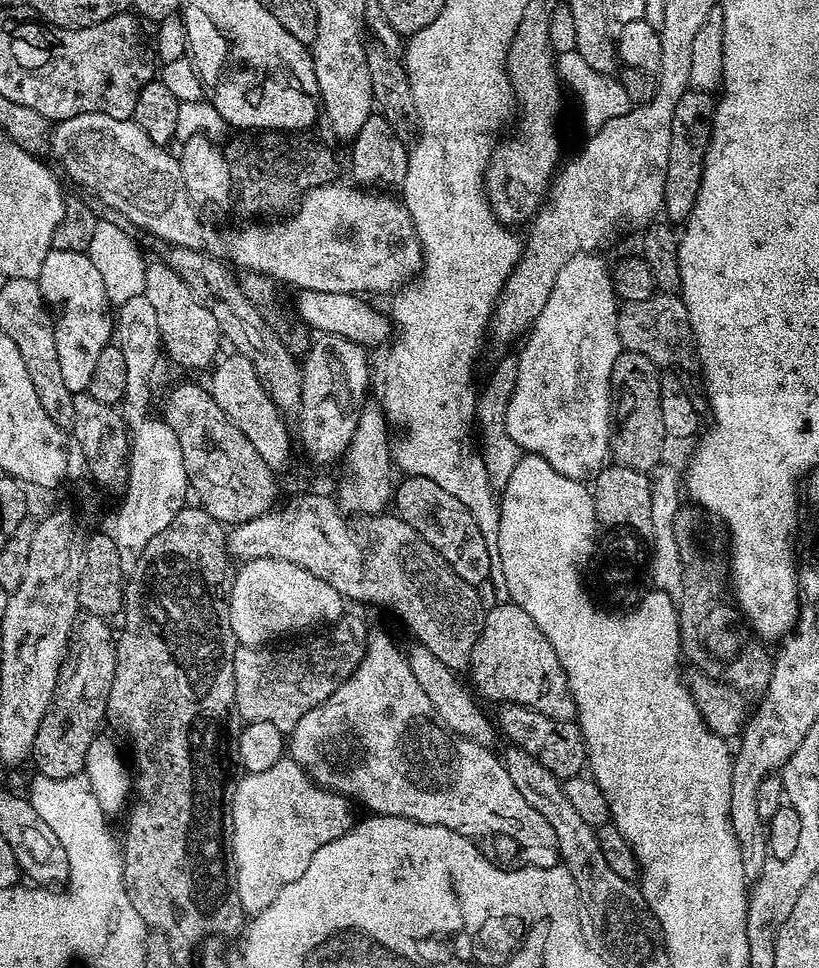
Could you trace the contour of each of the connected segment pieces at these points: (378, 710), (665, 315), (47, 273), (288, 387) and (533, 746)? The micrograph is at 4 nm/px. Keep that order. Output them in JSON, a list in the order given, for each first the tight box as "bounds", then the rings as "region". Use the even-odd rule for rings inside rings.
[{"bounds":[286,634,556,849],"region":[[[372,634],[369,635],[368,649],[358,666],[358,670],[354,670],[354,674],[350,679],[342,682],[338,686],[338,690],[334,690],[334,694],[330,694],[330,698],[326,698],[326,702],[314,706],[314,710],[302,714],[298,726],[294,726],[287,737],[286,748],[290,753],[291,759],[304,767],[304,771],[312,777],[314,783],[319,784],[322,788],[328,788],[332,792],[337,792],[339,796],[347,796],[349,800],[355,802],[359,807],[361,804],[362,807],[369,808],[367,810],[369,813],[378,816],[401,816],[419,824],[441,824],[447,828],[457,830],[485,828],[488,832],[497,832],[500,836],[509,836],[514,843],[521,844],[524,848],[555,849],[556,835],[554,834],[554,826],[550,826],[550,822],[546,822],[546,818],[542,818],[542,814],[538,814],[538,810],[534,810],[534,806],[530,806],[530,802],[526,802],[526,798],[522,798],[522,793],[515,788],[510,774],[506,774],[506,766],[503,759],[497,753],[495,756],[491,747],[474,742],[465,736],[458,736],[454,732],[449,732],[436,719],[435,715],[436,711],[430,702],[430,698],[426,698],[426,690],[422,690],[422,686],[418,686],[418,678],[414,678],[414,670],[410,670],[410,662],[407,655],[403,651],[399,652],[396,649],[396,644],[390,637]]]},{"bounds":[618,291,691,373],"region":[[[657,291],[656,295],[642,302],[627,302],[618,312],[621,345],[627,351],[640,352],[657,366],[666,366],[669,372],[683,373],[684,340],[686,344],[686,334],[691,331],[690,318],[684,311],[684,301],[679,295],[670,292]]]},{"bounds":[38,248,114,394],"region":[[[53,248],[46,254],[46,262],[42,262],[38,283],[56,325],[58,363],[66,390],[74,394],[87,392],[90,378],[94,378],[94,366],[114,336],[114,316],[108,313],[110,305],[102,274],[98,274],[87,252]]]},{"bounds":[163,245,302,410],"region":[[[175,245],[165,249],[163,264],[170,266],[170,270],[181,276],[191,286],[192,291],[207,304],[218,322],[221,337],[227,343],[229,340],[237,353],[253,363],[262,386],[277,407],[281,410],[295,409],[302,394],[302,378],[299,376],[301,365],[297,357],[295,360],[288,353],[288,348],[280,341],[279,334],[264,321],[265,313],[246,298],[246,294],[240,289],[239,279],[235,275],[232,277],[233,269],[223,259],[198,248]]]},{"bounds":[494,702,588,782],"region":[[[500,702],[495,705],[496,716],[494,714],[494,724],[498,729],[499,735],[508,739],[507,743],[513,748],[521,748],[527,756],[534,758],[534,762],[538,762],[542,766],[546,766],[546,770],[550,770],[550,774],[554,774],[561,782],[581,775],[585,771],[588,763],[588,751],[584,745],[584,739],[580,733],[580,726],[575,720],[555,720],[546,714],[542,714],[533,708],[527,708],[521,704],[514,702]]]}]

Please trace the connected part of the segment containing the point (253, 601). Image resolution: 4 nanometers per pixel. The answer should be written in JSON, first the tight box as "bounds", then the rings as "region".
{"bounds":[228,559,346,647],"region":[[[281,559],[245,561],[233,577],[228,601],[231,630],[241,647],[263,647],[288,634],[331,626],[343,616],[344,607],[346,601],[334,586]]]}

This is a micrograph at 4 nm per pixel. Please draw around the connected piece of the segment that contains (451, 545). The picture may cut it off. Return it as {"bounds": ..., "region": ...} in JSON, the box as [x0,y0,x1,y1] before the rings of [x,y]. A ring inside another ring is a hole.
{"bounds":[394,476,494,586],"region":[[[404,476],[401,481],[401,484],[399,481],[394,488],[395,515],[407,522],[422,539],[430,542],[430,546],[434,546],[434,550],[438,550],[438,554],[442,554],[442,558],[446,558],[446,562],[454,570],[454,574],[458,574],[458,578],[462,578],[462,582],[480,586],[480,583],[491,572],[494,572],[494,552],[482,538],[482,530],[478,530],[475,516],[470,514],[470,510],[466,506],[462,506],[462,502],[458,502],[458,498],[454,498],[454,494],[442,490],[442,486],[438,486],[438,482],[430,482],[430,478]]]}

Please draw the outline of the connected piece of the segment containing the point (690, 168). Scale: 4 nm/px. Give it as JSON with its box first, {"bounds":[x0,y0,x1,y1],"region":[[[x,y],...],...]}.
{"bounds":[662,90,716,221],"region":[[[689,90],[682,94],[682,98],[678,98],[678,106],[674,106],[670,158],[666,162],[666,186],[662,209],[663,215],[669,221],[687,221],[688,215],[694,210],[694,202],[698,198],[698,186],[702,182],[702,170],[708,139],[712,133],[712,115],[716,113],[716,105],[713,93]]]}

